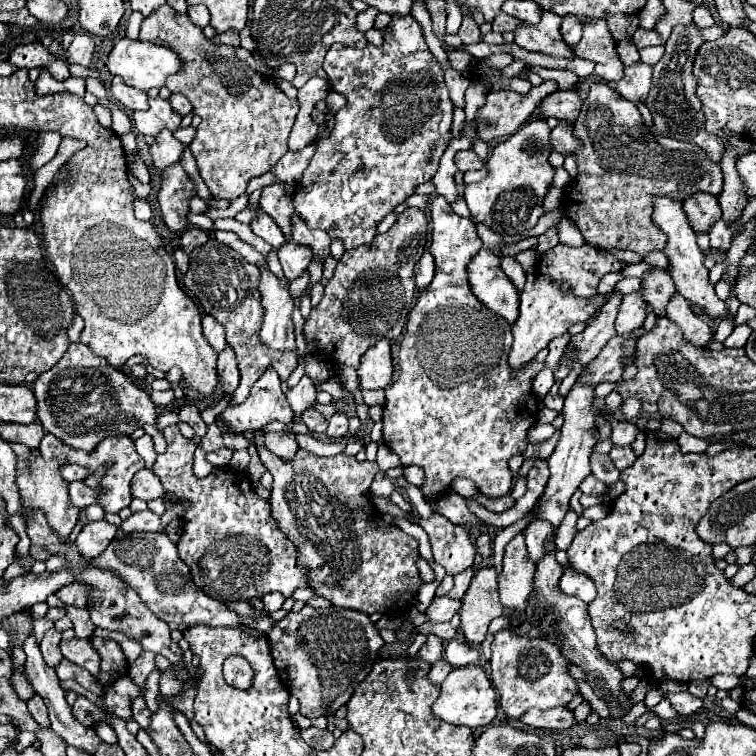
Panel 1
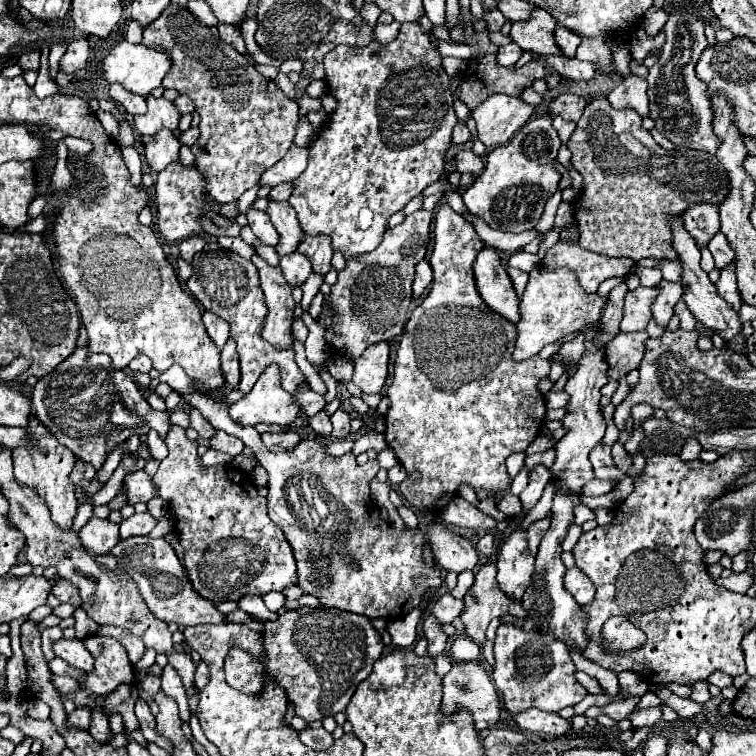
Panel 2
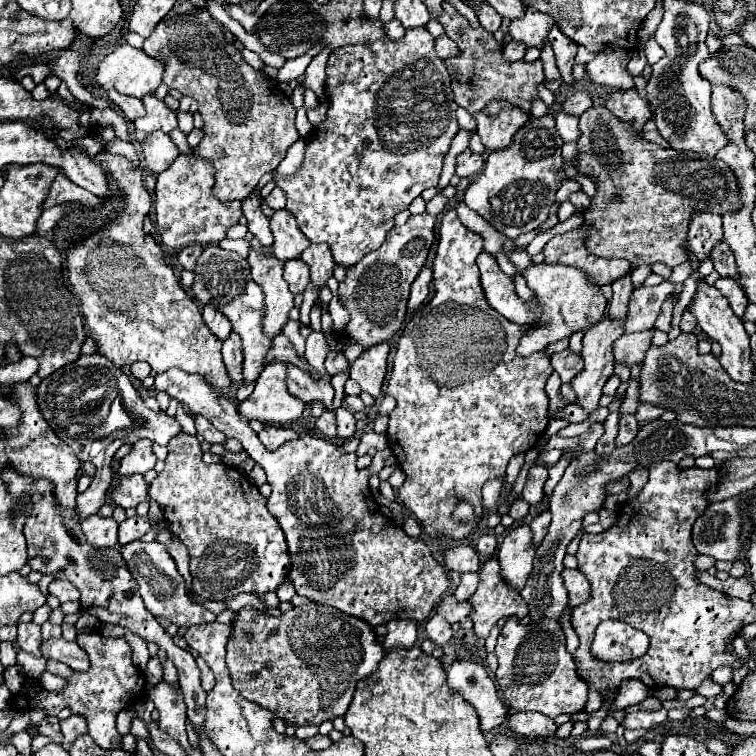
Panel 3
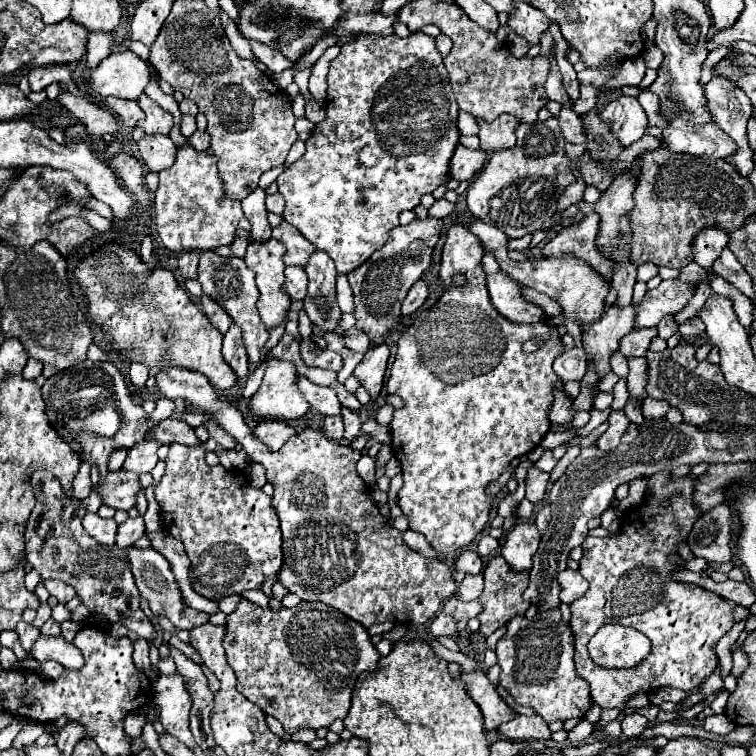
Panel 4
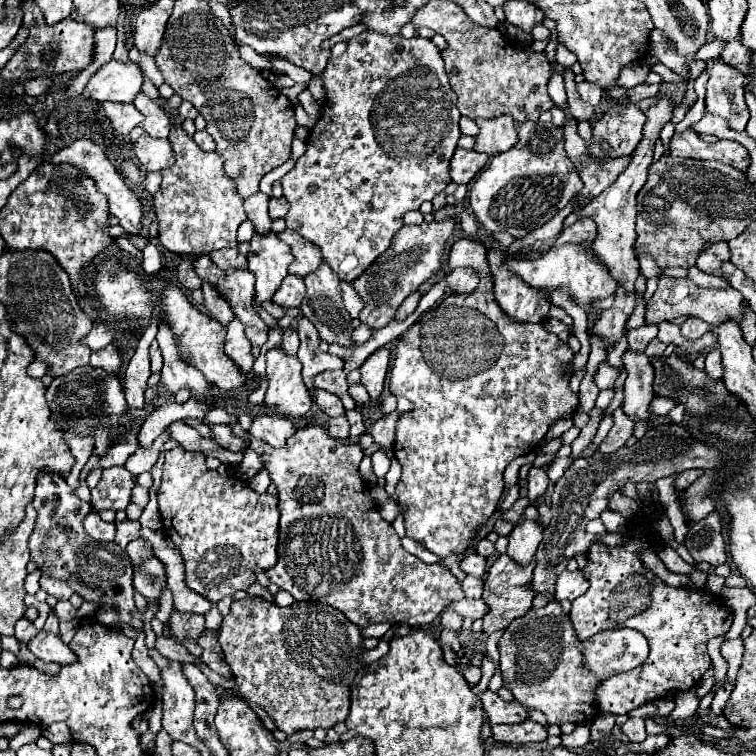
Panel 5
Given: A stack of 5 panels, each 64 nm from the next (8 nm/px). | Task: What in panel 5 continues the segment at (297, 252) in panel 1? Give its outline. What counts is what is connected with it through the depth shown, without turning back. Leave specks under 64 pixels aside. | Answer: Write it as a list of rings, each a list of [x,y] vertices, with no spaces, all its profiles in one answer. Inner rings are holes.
[[[288,274],[286,280],[282,282],[280,290],[274,294],[272,302],[274,302],[276,306],[284,308],[284,310],[288,310],[288,308],[298,308],[300,302],[302,302],[302,298],[304,298],[304,294],[306,294],[304,280],[302,280],[300,276]]]

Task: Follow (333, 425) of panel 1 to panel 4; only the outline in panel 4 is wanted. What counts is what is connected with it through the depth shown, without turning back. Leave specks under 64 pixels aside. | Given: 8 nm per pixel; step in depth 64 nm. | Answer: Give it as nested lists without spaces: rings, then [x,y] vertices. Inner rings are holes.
[[[344,408],[344,410],[342,410],[342,418],[344,418],[344,428],[346,428],[344,438],[346,438],[348,442],[352,442],[352,440],[360,434],[360,428],[362,428],[360,416],[358,416],[356,412],[352,412],[352,410]]]

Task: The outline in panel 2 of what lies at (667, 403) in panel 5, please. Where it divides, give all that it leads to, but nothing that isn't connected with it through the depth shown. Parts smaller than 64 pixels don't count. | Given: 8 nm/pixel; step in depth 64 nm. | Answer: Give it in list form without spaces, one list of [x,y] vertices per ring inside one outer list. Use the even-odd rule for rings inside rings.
[[[636,404],[636,406],[632,408],[632,418],[634,418],[636,422],[648,420],[652,414],[654,414],[654,408],[650,408],[648,404]]]

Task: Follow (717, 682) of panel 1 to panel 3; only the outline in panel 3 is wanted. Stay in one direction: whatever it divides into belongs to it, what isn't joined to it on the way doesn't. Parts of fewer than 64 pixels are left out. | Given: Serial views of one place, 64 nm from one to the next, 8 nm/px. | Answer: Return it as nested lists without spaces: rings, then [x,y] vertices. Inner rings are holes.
[[[720,666],[720,668],[716,668],[716,670],[712,672],[712,680],[724,686],[726,682],[732,680],[732,668],[730,668],[730,666]]]

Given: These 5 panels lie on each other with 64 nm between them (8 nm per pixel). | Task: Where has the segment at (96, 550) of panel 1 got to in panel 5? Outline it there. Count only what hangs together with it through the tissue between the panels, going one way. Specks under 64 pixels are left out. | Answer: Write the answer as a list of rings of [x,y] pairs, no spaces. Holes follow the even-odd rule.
[[[90,512],[84,520],[84,528],[86,532],[94,538],[94,540],[106,540],[106,542],[112,542],[114,540],[114,524],[108,524],[100,518],[100,514],[96,512]]]

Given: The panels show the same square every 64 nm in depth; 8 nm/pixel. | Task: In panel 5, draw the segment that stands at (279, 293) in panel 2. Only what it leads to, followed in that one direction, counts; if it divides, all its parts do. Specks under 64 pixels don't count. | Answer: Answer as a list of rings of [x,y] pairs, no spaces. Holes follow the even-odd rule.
[[[274,232],[256,234],[250,242],[248,252],[248,270],[256,278],[256,300],[272,300],[278,286],[286,278],[288,266],[294,262],[290,246],[284,244]]]

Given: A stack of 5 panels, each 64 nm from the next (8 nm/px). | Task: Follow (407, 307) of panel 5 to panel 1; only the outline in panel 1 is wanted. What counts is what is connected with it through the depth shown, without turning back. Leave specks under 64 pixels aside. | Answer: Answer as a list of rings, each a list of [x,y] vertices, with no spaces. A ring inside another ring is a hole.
[[[426,252],[420,262],[416,264],[416,288],[424,290],[434,278],[434,258],[430,252]]]

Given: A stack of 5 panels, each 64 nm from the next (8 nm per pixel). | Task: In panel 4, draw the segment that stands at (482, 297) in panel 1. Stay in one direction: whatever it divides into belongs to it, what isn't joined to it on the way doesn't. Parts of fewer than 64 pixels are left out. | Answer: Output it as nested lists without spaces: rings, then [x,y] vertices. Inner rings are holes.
[[[484,254],[482,266],[488,280],[488,292],[494,308],[512,322],[544,322],[546,312],[522,296],[522,288],[506,272],[500,270],[494,254]]]

